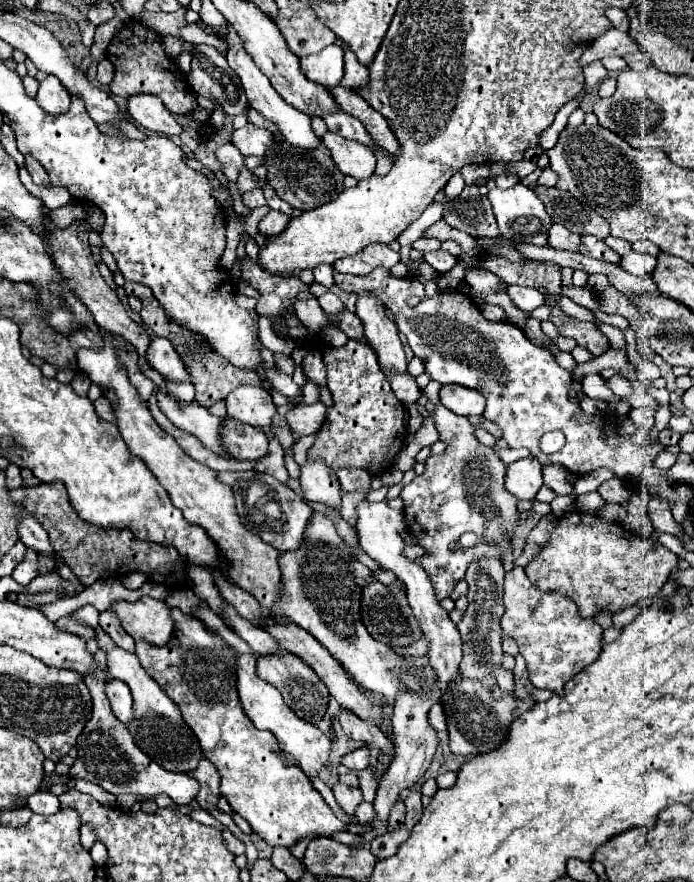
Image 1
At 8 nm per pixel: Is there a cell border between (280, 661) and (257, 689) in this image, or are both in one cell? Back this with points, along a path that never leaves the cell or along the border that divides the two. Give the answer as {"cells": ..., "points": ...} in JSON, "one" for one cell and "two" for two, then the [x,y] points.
{"cells":"two","points":[[256,655],[257,676],[277,688],[285,704],[301,720],[317,725]]}

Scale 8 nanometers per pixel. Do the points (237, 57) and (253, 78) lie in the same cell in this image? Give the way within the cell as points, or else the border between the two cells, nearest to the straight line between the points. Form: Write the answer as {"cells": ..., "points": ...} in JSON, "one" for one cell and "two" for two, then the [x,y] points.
{"cells":"one","points":[[249,67]]}

